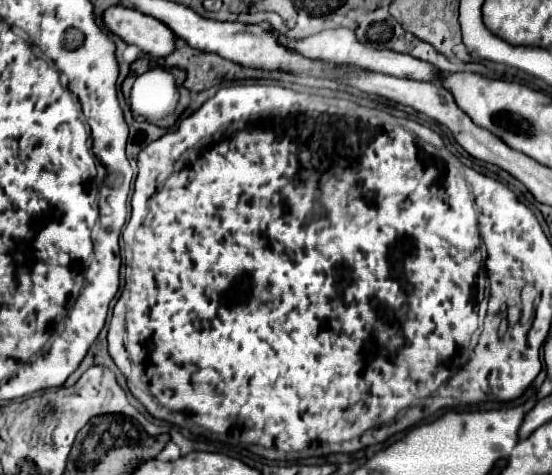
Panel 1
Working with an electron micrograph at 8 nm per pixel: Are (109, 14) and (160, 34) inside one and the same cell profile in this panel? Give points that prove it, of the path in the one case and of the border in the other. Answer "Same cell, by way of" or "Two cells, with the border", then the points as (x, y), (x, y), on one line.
Same cell, by way of (136, 21)

